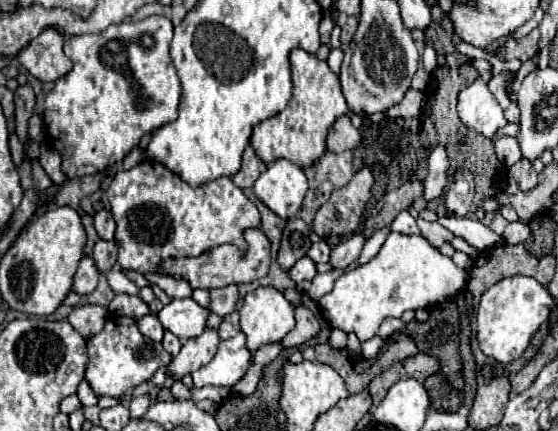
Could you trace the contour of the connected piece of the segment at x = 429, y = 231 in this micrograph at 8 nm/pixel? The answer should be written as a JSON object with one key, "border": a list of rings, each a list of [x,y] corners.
{"border":[[[417,218],[417,224],[419,224],[419,228],[421,228],[421,234],[423,234],[435,248],[443,246],[445,240],[451,242],[451,240],[455,238],[455,234],[449,232],[447,228],[443,228],[439,222],[427,222],[427,220],[423,220],[423,218]]]}

